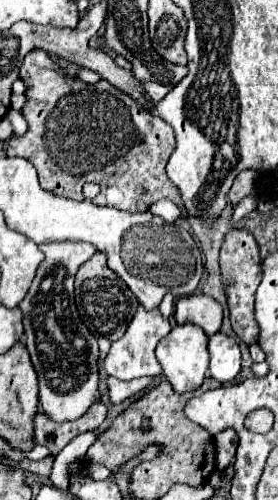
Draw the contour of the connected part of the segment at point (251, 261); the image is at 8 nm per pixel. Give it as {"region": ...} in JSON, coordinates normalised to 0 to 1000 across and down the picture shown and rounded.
{"region":[[[831,458],[809,470],[809,482],[788,506],[788,530],[795,530],[795,562],[809,570],[809,590],[817,590],[824,626],[831,626],[831,654],[874,686],[910,690],[932,678],[932,650],[910,626],[910,610],[917,610],[917,588],[942,558],[942,538],[932,486],[917,482],[896,458]]]}

